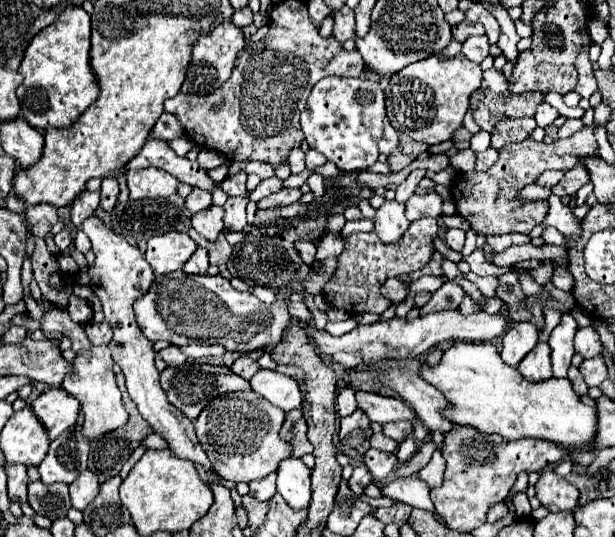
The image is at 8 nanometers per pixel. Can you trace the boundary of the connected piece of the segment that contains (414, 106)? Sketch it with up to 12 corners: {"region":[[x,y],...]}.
{"region":[[431,56],[385,86],[387,118],[417,142],[453,138],[483,70]]}

